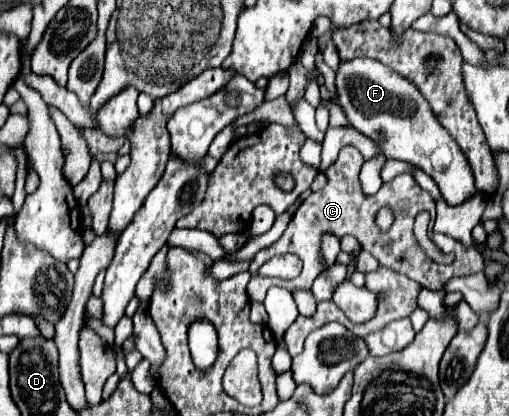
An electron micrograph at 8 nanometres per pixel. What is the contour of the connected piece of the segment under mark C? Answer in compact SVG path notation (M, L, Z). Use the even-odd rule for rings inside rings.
M353 145L341 147L337 161L325 169L327 187L311 193L299 205L299 209L293 215L293 219L289 221L289 227L285 229L283 237L277 243L273 243L269 249L259 251L255 255L251 267L257 267L257 271L259 271L259 267L265 261L269 261L271 257L293 253L303 261L303 271L297 279L287 281L285 287L289 291L311 289L317 275L321 275L321 271L325 269L325 261L319 251L319 239L325 233L332 233L339 239L349 233L355 233L355 239L361 243L361 247L365 251L369 251L383 267L389 267L397 273L407 275L409 279L417 281L425 289L443 289L443 285L455 275L471 275L471 273L479 273L485 269L483 255L479 251L463 247L461 243L455 245L455 251L453 251L455 263L453 265L433 263L427 257L427 253L419 247L417 239L413 237L413 221L415 221L417 213L421 213L421 211L429 211L431 221L433 221L435 219L435 199L427 191L423 191L409 173L401 173L393 181L383 183L383 187L379 189L379 193L375 197L363 197L363 193L359 191L359 181L357 181L361 165L363 165L363 157L357 151L357 147L353 147ZM385 205L393 211L393 225L387 231L379 231L379 227L375 225L375 219L377 219L377 211Z

